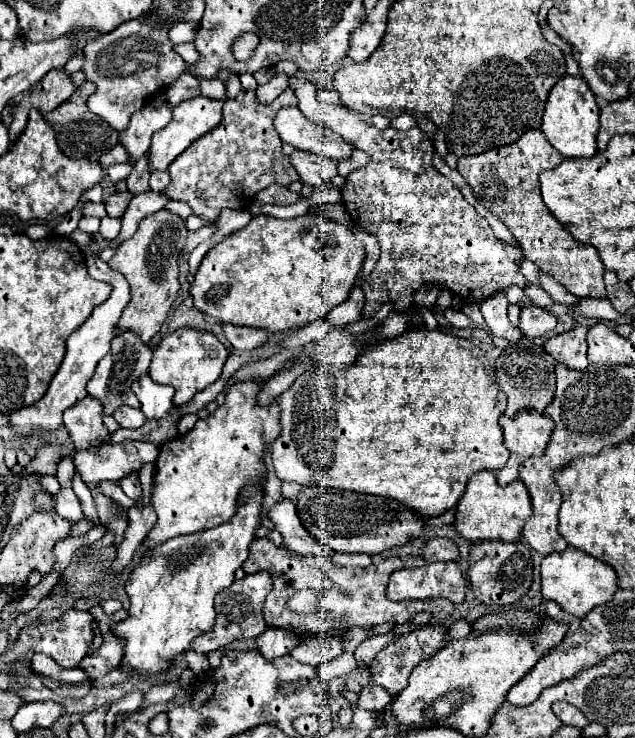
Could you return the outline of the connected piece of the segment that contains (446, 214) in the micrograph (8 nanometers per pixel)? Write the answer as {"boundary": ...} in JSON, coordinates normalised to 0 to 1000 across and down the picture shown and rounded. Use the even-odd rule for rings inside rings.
{"boundary":[[[458,104],[455,121],[465,123],[471,148],[487,161],[528,175],[528,180],[537,180],[565,203],[584,210],[584,218],[546,237],[546,248],[540,251],[540,275],[550,291],[578,316],[591,318],[600,332],[594,362],[569,386],[575,397],[575,430],[587,430],[591,416],[606,408],[619,408],[625,421],[641,421],[650,413],[650,397],[676,386],[707,392],[732,411],[761,408],[805,386],[830,386],[814,362],[824,343],[789,329],[767,297],[735,275],[723,253],[682,226],[682,191],[676,183],[660,172],[644,178],[617,172],[597,178],[587,169],[575,169],[565,153],[509,140],[499,131],[499,118],[480,104]]]}

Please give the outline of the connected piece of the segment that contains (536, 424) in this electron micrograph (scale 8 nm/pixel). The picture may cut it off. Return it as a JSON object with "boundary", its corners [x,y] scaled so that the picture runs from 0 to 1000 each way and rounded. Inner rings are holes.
{"boundary":[[[833,551],[830,557],[817,557],[817,562],[808,565],[789,562],[786,576],[792,581],[795,606],[802,608],[805,619],[798,630],[783,638],[783,652],[789,657],[798,657],[817,646],[817,633],[827,622],[839,617],[855,617],[868,595],[871,573],[858,560],[836,557]]]}

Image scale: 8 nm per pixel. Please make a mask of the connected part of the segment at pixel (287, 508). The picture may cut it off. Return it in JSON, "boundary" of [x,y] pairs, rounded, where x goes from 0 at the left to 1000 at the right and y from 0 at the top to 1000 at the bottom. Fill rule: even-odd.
{"boundary":[[[446,676],[443,682],[430,684],[424,692],[424,701],[430,703],[433,717],[446,725],[452,744],[458,744],[465,749],[502,752],[502,755],[512,755],[515,760],[521,760],[524,747],[518,741],[509,741],[509,736],[496,736],[496,730],[490,730],[490,725],[483,725],[483,717],[477,714],[477,709],[471,703],[461,679]]]}

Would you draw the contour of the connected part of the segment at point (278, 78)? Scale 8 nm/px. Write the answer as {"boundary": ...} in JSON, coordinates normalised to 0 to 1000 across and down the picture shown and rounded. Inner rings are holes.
{"boundary":[[[436,99],[427,110],[420,110],[417,115],[408,115],[405,118],[405,137],[408,140],[427,140],[449,118],[452,118],[452,102],[443,102],[443,99]]]}

